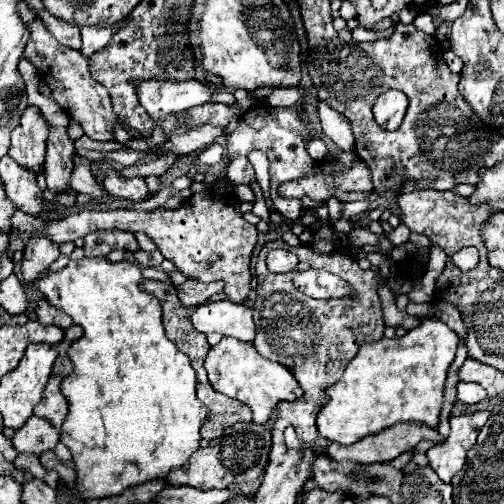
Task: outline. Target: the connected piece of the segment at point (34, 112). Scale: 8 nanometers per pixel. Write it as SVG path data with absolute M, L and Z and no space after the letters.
M28 106L28 110L20 118L20 124L12 132L12 144L8 156L12 156L26 170L32 170L36 174L44 172L46 132L48 126L40 116L38 108Z

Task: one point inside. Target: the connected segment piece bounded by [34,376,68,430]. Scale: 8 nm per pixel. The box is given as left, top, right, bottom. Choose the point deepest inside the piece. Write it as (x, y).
(53, 406)

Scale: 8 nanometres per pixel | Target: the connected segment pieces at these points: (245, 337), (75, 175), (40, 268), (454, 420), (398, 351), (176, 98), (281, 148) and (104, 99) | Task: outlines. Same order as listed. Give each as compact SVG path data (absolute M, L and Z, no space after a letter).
M224 300L224 302L200 306L192 314L192 324L202 334L218 332L222 336L232 336L242 342L254 340L252 308L244 304L234 304Z
M78 154L74 156L74 170L72 170L72 178L68 182L70 182L70 188L74 188L76 192L90 194L92 198L102 196L102 190L90 172L90 160L86 160Z
M46 236L30 238L30 242L24 248L24 258L22 258L22 266L20 266L24 284L34 284L36 280L40 280L48 272L48 266L58 256L60 256L58 244L50 244L50 240L46 240Z
M474 412L460 414L450 418L450 436L444 444L432 446L426 454L432 470L438 474L442 482L450 482L452 476L462 468L466 460L466 452L476 444L476 436L486 424L490 412Z
M426 318L422 324L414 330L410 330L402 338L392 340L378 340L370 344L362 344L358 354L352 358L352 362L346 366L342 378L326 390L330 402L320 410L316 418L318 436L338 442L338 444L354 444L370 434L378 434L398 422L424 422L428 428L438 428L438 416L442 410L442 394L444 394L444 382L448 368L454 360L458 348L458 334L450 330L444 322Z
M150 80L138 86L140 104L156 122L166 118L168 114L198 106L200 102L210 102L210 96L212 90L198 80L186 80L184 84Z
M254 106L248 110L240 122L238 128L228 136L228 156L230 156L230 166L228 166L228 182L238 186L238 184L254 184L256 174L254 168L248 160L250 150L262 150L266 152L270 160L270 198L274 202L274 208L288 220L296 222L302 214L302 204L300 200L282 200L278 196L278 186L286 180L300 180L310 168L314 168L314 160L306 152L304 136L310 136L306 124L298 118L298 112L292 108L268 108L268 106Z
M34 18L30 24L30 38L24 48L24 56L32 60L32 64L38 68L38 74L44 74L44 82L48 82L52 90L52 98L56 100L58 106L64 108L64 112L70 114L74 122L78 122L86 136L92 140L112 140L112 128L118 124L118 116L114 116L110 96L106 88L100 88L100 84L90 76L88 72L88 58L84 58L78 50L62 46L42 24L40 18Z

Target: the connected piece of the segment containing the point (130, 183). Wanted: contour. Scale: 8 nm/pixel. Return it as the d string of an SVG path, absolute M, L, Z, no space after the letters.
M116 170L108 172L108 178L104 180L104 186L108 190L108 194L116 196L116 198L124 198L124 200L132 200L132 202L142 202L148 198L148 186L144 178L120 178Z

